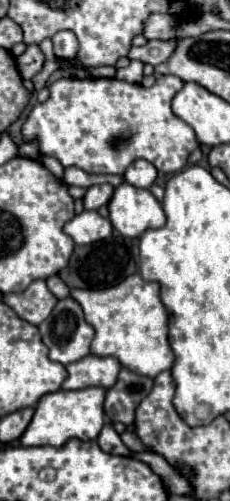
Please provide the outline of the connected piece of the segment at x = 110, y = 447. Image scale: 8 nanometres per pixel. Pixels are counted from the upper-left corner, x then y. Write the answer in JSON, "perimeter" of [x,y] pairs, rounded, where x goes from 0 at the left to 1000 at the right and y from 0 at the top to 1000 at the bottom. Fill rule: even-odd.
{"perimeter":[[[461,840],[461,848],[443,852],[443,860],[435,860],[435,868],[426,868],[426,888],[435,888],[435,896],[443,900],[461,900],[461,904],[487,904],[487,908],[574,908],[574,900],[530,884],[530,876],[522,876],[522,868],[496,860],[496,848],[478,844],[478,840]]]}

